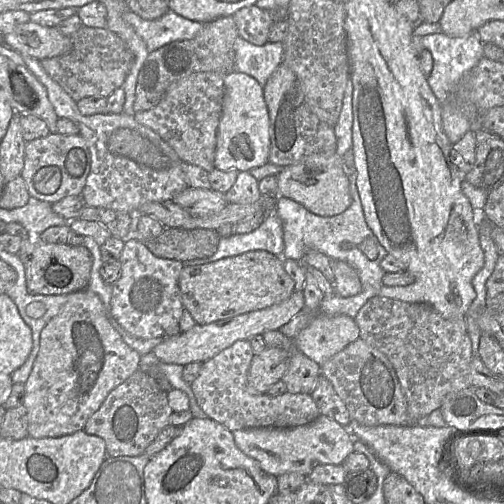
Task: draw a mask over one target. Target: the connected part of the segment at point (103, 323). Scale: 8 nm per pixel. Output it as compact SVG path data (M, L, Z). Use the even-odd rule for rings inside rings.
M89 289L70 293L68 300L59 313L54 316L43 328L40 334L40 347L38 355L34 361L32 371L25 382L25 394L23 406L27 411L28 435L32 438L62 437L73 434L84 429L87 420L102 405L108 394L118 385L123 383L132 374L141 369L141 355L129 347L120 334L112 327L105 312L104 305L100 297Z

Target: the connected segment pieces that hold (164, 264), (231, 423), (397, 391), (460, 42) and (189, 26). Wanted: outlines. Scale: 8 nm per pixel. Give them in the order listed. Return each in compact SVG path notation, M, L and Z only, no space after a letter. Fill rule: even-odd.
M128 237L120 256L121 272L112 285L110 315L121 327L139 339L162 337L169 328L179 326L184 311L178 286L183 262L152 254L137 237Z
M238 340L202 363L197 378L190 383L199 407L207 418L231 432L247 428L292 428L313 422L320 411L310 394L285 392L279 396L252 394L247 389L247 375L254 357L248 340Z
M356 339L332 356L321 365L320 371L344 402L352 421L364 426L411 425L407 401L393 365L363 339Z
M442 32L432 33L422 37L422 45L433 58L433 69L427 76L427 82L440 103L446 100L461 78L484 57L483 43L475 33L463 37L451 37Z
M127 8L123 18L145 42L149 53L171 42L194 38L204 25L172 11L158 19L146 20Z

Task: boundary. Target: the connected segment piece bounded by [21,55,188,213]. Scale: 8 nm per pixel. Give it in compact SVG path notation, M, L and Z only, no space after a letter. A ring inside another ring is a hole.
M21 55L30 72L43 84L59 118L74 122L85 139L91 155L91 167L80 195L83 204L130 213L148 202L169 201L188 185L183 161L152 129L139 124L134 113L84 116L76 102L41 67L40 61Z

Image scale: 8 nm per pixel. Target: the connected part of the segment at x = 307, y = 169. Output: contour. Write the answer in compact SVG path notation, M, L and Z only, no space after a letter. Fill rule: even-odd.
M311 154L284 167L277 176L278 197L286 197L303 205L319 216L334 216L351 204L350 185L344 170L343 158L334 154Z

